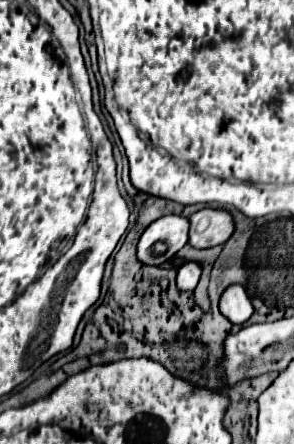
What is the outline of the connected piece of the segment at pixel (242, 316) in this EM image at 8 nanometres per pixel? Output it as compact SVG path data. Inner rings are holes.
M233 285L233 287L229 287L229 291L225 291L221 295L219 309L233 325L243 325L253 315L251 299L241 285Z

